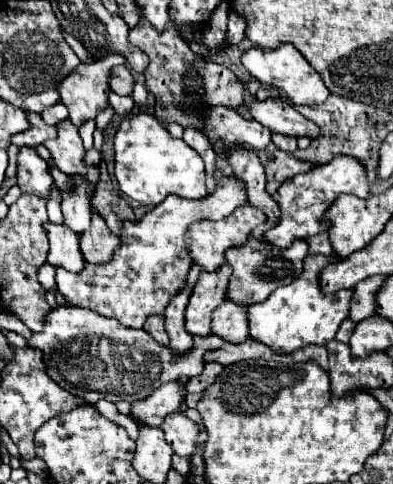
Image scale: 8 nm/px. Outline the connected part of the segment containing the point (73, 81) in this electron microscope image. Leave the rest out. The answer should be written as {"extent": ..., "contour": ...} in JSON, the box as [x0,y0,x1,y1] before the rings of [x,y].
{"extent":[58,54,126,125],"contour":[[[112,54],[103,57],[100,61],[96,61],[96,63],[92,63],[92,65],[80,63],[80,67],[76,67],[76,71],[72,71],[72,73],[60,83],[58,93],[60,93],[62,103],[68,107],[68,111],[70,111],[70,121],[72,121],[74,125],[82,125],[82,123],[88,121],[88,119],[96,119],[96,115],[98,115],[102,109],[110,107],[110,101],[108,101],[108,93],[110,93],[110,83],[108,83],[108,79],[110,79],[110,73],[112,73],[113,67],[125,65],[126,62],[125,57],[122,55]]]}

